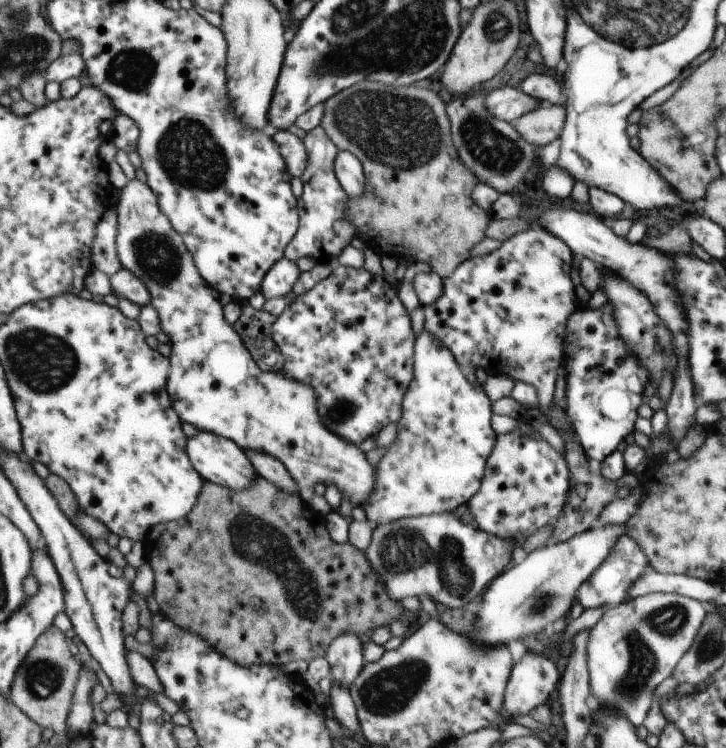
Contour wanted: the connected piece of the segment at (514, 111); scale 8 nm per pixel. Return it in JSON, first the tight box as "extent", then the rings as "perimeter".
{"extent":[483,86,540,123],"perimeter":[[[510,86],[498,88],[483,98],[488,115],[508,123],[538,109],[536,107],[539,103],[540,101],[523,94],[520,88],[511,88]]]}

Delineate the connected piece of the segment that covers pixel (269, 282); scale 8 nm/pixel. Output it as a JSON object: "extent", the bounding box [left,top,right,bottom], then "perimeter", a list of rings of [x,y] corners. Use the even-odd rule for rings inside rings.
{"extent":[262,258,301,299],"perimeter":[[[282,258],[278,265],[270,270],[269,276],[264,282],[262,294],[265,299],[286,297],[292,291],[300,273],[301,271],[295,266],[294,261]]]}

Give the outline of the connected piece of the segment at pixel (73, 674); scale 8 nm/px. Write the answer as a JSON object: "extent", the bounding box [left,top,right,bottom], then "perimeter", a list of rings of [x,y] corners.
{"extent":[10,627,83,732],"perimeter":[[[54,627],[46,632],[22,664],[10,697],[30,719],[44,729],[50,728],[56,732],[67,730],[75,689],[83,668],[82,662],[78,662],[70,652],[69,646],[66,634],[58,628]]]}

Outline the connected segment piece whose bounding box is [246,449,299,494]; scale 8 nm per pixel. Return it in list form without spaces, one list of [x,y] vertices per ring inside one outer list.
[[[248,449],[246,452],[249,456],[249,461],[254,464],[261,477],[268,478],[271,482],[276,482],[278,487],[286,492],[299,494],[297,485],[278,458],[255,449]]]

